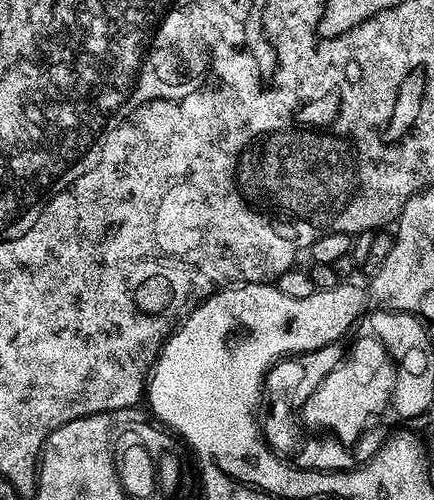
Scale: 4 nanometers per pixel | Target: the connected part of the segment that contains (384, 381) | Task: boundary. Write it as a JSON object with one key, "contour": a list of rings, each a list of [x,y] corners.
{"contour":[[[367,336],[358,338],[354,343],[349,344],[345,351],[345,357],[338,366],[332,368],[318,388],[308,396],[307,400],[300,407],[300,418],[303,418],[310,426],[319,426],[327,435],[333,436],[341,443],[352,444],[362,438],[362,433],[381,416],[385,410],[389,411],[394,396],[394,362],[390,354],[384,348],[379,338]]]}

